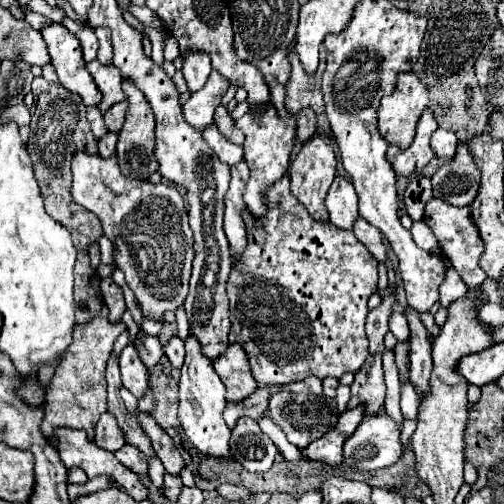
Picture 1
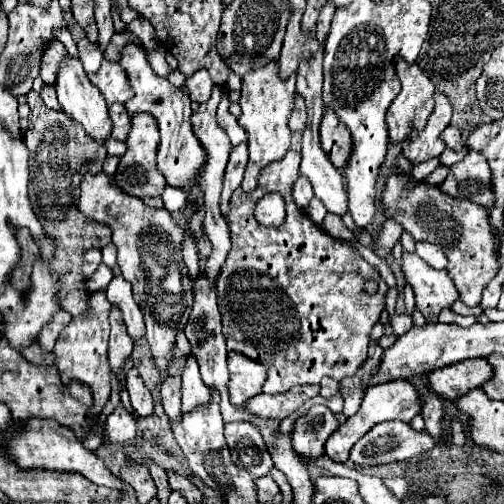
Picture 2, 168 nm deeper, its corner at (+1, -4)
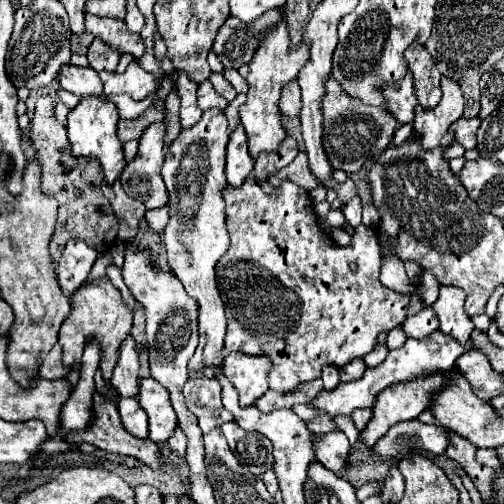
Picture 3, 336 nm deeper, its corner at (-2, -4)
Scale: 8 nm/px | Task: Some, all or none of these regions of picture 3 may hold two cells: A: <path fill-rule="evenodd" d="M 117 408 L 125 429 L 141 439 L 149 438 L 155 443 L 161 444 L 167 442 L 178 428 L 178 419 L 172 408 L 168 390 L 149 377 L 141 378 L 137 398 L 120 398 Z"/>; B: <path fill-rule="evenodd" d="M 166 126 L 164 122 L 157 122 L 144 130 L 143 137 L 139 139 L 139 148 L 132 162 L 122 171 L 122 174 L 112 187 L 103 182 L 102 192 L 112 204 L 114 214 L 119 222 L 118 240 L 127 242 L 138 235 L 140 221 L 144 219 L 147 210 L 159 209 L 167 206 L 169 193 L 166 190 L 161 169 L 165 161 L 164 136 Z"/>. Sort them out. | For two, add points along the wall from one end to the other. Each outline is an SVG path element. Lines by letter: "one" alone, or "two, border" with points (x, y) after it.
A: two, border (137, 398), (147, 415), (149, 437)
B: two, border (119, 180), (122, 189), (147, 209)

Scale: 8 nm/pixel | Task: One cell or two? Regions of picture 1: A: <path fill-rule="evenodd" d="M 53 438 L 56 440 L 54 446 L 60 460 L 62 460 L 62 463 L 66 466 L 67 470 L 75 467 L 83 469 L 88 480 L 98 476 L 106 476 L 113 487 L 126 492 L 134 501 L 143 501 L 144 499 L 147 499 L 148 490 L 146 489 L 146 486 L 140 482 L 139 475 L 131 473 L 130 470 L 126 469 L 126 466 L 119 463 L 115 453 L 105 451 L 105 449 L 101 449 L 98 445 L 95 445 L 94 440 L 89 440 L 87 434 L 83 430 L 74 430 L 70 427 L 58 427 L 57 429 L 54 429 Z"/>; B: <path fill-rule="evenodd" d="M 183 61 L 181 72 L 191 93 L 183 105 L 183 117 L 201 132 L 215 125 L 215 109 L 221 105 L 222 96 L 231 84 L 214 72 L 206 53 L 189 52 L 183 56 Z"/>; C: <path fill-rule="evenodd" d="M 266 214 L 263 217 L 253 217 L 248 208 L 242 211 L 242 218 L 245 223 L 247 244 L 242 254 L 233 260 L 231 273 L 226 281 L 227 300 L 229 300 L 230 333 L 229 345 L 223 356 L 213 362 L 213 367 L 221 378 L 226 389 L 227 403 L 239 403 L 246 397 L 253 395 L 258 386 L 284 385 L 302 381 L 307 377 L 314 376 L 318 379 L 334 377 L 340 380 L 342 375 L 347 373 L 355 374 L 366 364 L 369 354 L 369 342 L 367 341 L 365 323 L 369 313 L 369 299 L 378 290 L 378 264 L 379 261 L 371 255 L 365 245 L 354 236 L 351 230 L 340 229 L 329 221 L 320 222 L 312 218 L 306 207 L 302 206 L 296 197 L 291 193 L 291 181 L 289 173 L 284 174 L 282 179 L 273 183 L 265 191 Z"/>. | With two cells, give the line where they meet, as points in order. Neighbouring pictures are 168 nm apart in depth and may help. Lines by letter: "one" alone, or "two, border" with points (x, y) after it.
A: one
B: two, border (212, 69), (203, 85), (191, 93)
C: two, border (229, 344), (238, 343), (243, 348), (247, 354), (253, 379), (258, 385)

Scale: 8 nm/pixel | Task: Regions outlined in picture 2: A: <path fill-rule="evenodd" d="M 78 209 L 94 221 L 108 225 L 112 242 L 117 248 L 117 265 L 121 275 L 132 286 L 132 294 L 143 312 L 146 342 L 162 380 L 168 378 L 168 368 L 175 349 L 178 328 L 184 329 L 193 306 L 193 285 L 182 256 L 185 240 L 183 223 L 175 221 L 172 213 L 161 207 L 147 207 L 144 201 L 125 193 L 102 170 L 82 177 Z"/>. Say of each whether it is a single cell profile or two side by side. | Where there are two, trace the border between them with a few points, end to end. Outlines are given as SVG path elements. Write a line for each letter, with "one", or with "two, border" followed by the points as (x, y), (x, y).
A: one

